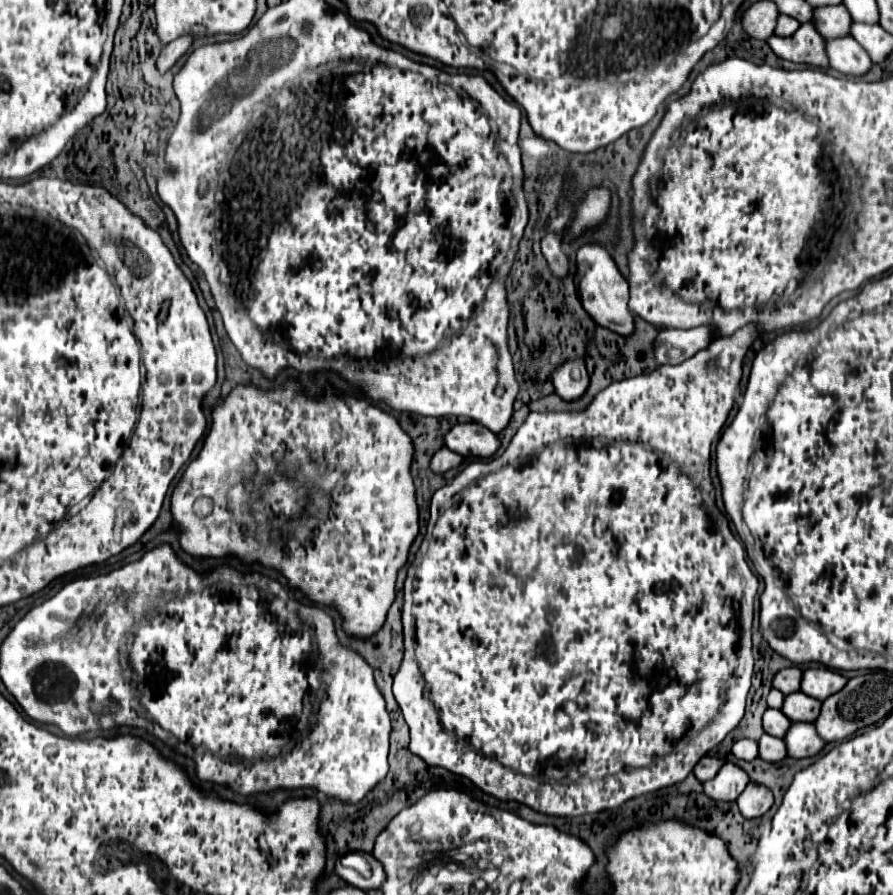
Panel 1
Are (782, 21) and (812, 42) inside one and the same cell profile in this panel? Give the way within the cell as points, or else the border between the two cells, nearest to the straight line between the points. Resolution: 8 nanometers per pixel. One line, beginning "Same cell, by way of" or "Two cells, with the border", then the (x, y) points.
Two cells, with the border (774, 33), (777, 36), (782, 37), (792, 36), (799, 29), (800, 24)

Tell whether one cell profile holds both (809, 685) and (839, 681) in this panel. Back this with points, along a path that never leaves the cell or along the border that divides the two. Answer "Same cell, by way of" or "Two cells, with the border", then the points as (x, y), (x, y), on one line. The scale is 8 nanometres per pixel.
Same cell, by way of (825, 679)

